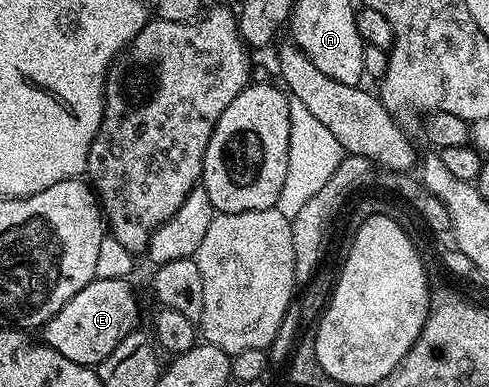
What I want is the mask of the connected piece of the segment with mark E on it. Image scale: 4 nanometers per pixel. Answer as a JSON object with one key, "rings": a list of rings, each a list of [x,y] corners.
{"rings":[[[93,279],[89,286],[82,288],[45,326],[45,342],[57,354],[65,354],[65,358],[73,358],[73,362],[97,366],[125,338],[136,331],[139,324],[139,300],[130,288],[127,280]]]}

